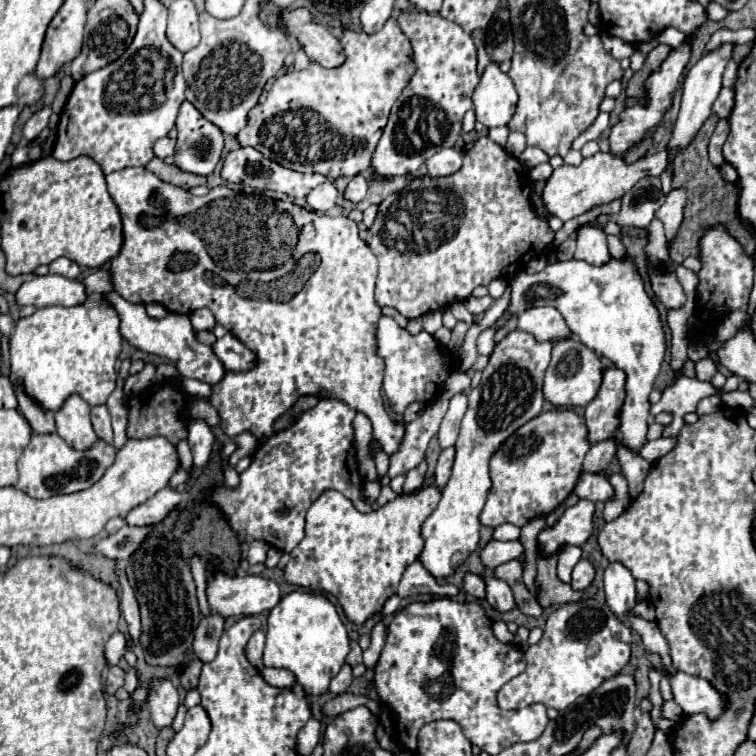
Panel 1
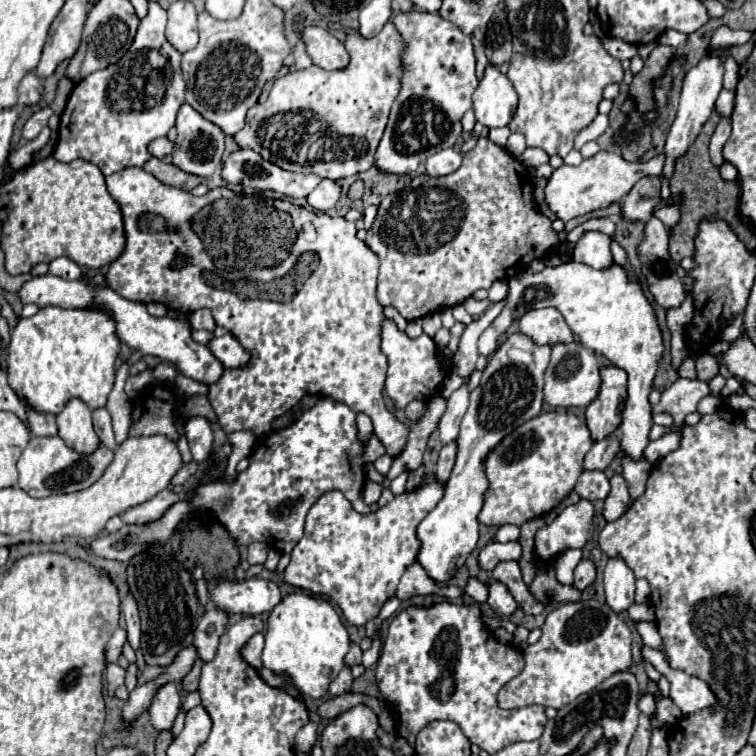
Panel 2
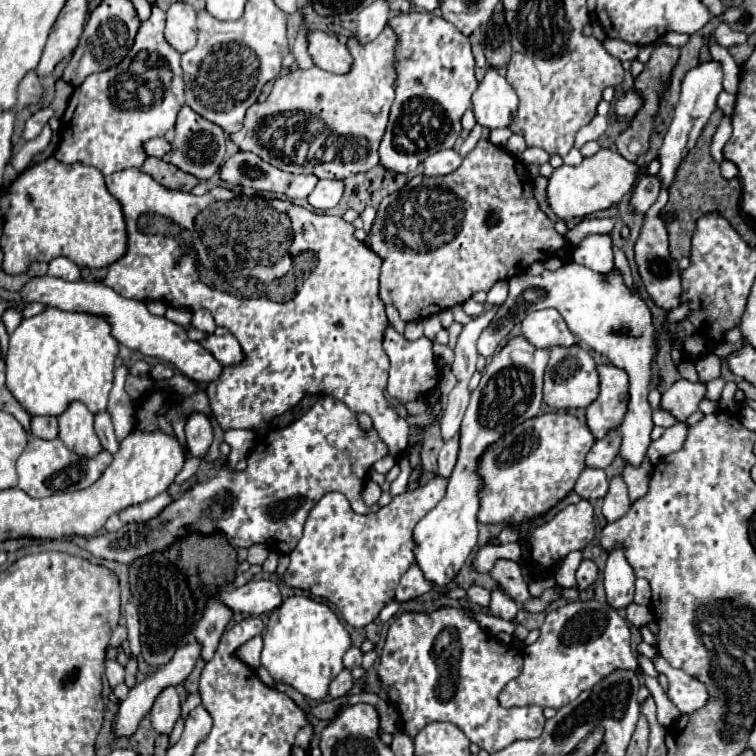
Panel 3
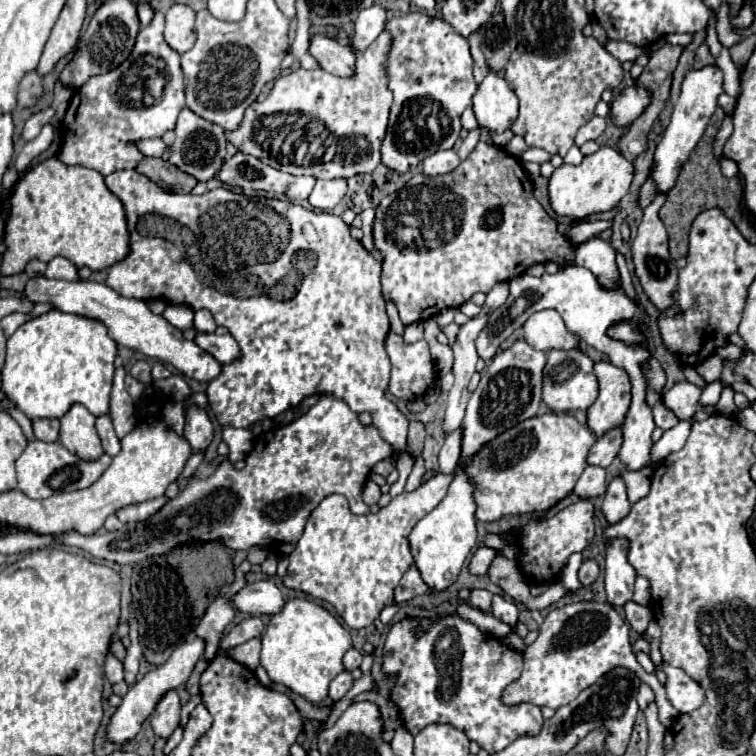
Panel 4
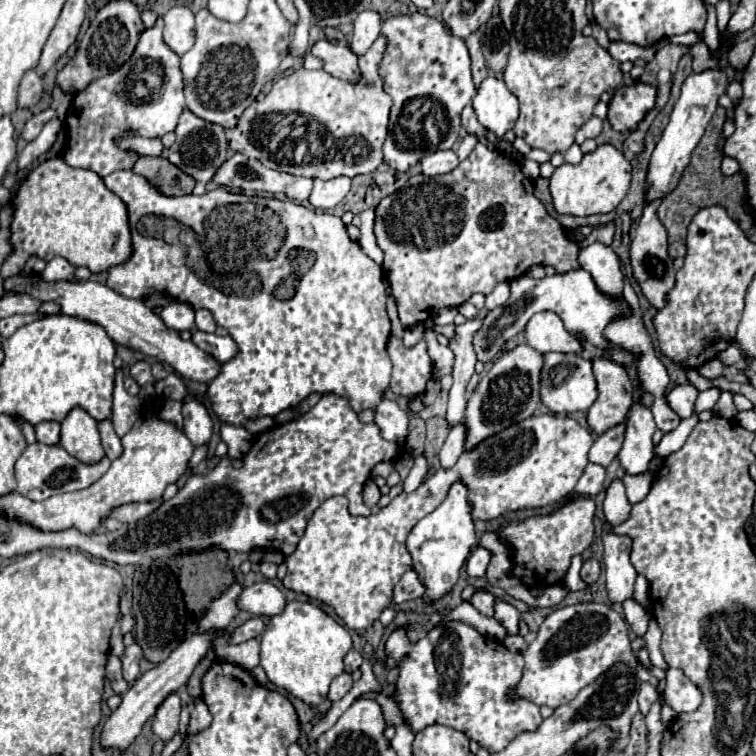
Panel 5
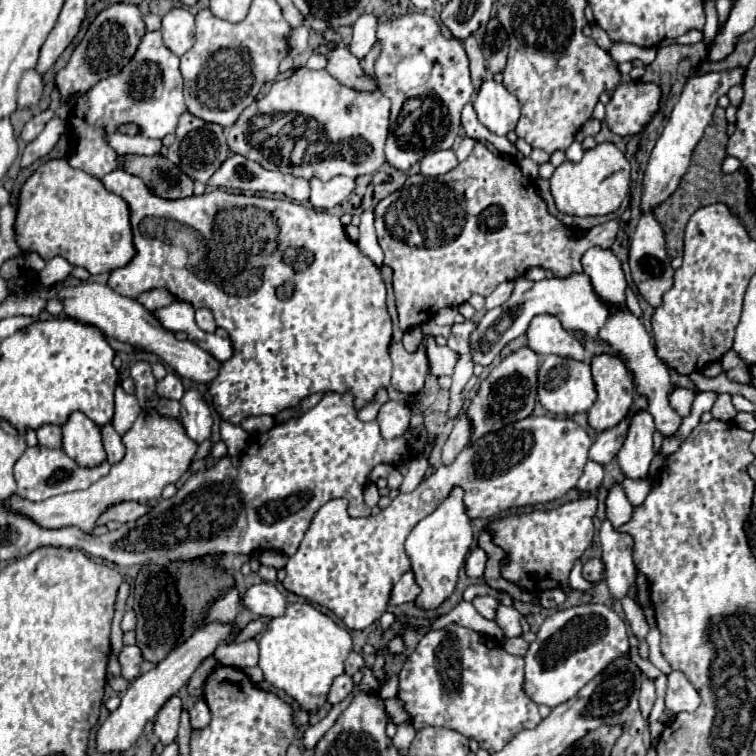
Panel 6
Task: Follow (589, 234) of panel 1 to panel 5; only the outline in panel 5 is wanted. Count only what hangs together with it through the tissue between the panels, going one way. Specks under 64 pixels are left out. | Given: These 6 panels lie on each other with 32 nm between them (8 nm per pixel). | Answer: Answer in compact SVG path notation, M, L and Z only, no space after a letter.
M592 242L578 254L578 264L588 270L600 292L620 296L622 294L622 272L616 252L600 242Z

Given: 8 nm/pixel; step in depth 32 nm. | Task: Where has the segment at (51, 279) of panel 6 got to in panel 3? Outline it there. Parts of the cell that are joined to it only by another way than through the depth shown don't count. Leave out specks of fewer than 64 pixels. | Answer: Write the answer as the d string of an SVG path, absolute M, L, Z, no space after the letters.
M54 258L48 266L48 276L64 278L64 280L78 280L80 278L80 268L70 262L68 258Z

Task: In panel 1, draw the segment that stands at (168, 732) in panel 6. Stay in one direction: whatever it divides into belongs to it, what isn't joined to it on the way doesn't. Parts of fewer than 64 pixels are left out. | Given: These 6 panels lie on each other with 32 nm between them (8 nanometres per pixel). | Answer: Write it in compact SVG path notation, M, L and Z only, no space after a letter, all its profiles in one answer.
M152 678L148 686L150 686L148 708L152 714L152 722L156 724L156 728L170 726L180 704L174 684L168 678Z

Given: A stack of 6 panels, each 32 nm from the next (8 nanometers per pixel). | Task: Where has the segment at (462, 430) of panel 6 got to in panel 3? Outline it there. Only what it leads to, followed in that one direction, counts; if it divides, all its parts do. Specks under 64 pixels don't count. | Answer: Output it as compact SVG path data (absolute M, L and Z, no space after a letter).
M458 436L444 442L440 456L438 456L438 476L448 478L452 474L452 468L456 464L456 456L458 456Z

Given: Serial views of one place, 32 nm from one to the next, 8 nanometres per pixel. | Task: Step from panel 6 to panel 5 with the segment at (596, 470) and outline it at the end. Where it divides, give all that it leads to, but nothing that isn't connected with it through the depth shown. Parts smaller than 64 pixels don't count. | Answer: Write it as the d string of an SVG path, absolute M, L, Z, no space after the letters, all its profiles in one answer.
M588 464L582 478L578 480L574 492L580 496L596 496L604 490L604 468L598 464Z

